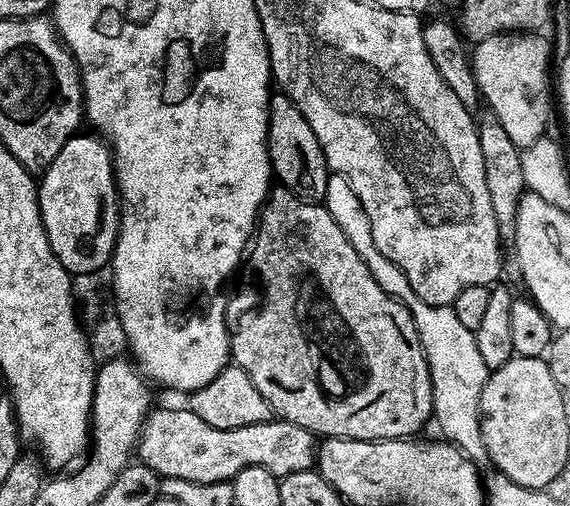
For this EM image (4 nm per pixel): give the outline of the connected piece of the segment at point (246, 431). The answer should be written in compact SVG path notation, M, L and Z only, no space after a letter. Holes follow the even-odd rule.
M188 407L161 408L150 411L145 417L145 425L135 449L140 463L151 466L161 478L169 480L190 480L196 484L210 484L220 480L232 481L239 470L247 466L263 466L271 470L271 474L282 478L296 471L307 471L315 464L315 436L303 426L295 426L280 418L270 418L267 422L259 422L255 426L239 426L235 430L219 430L215 426L207 426L199 414L189 411ZM162 432L169 436L174 432L173 440L181 444L185 440L184 432L189 435L189 452L181 457L181 452L171 445L165 444L156 452L153 449L153 436Z

